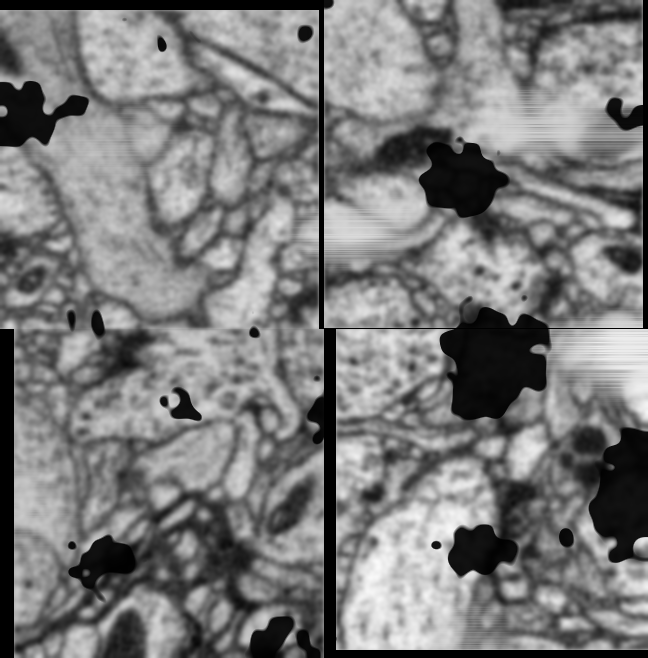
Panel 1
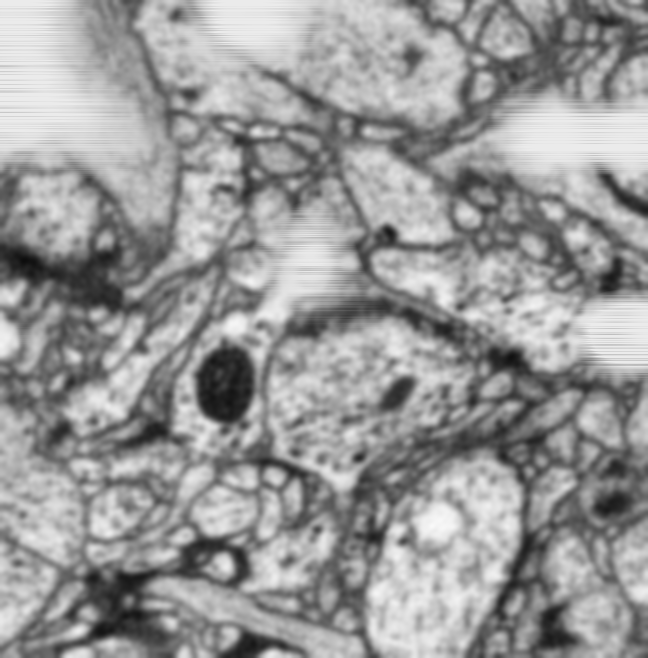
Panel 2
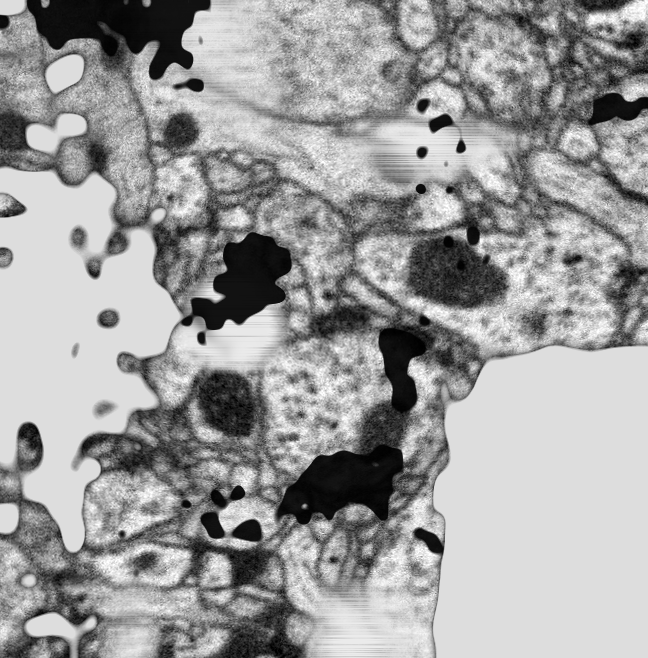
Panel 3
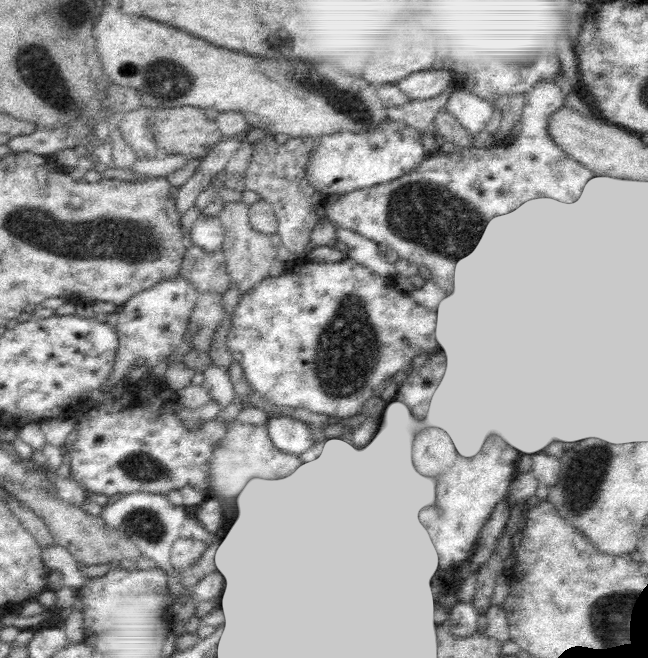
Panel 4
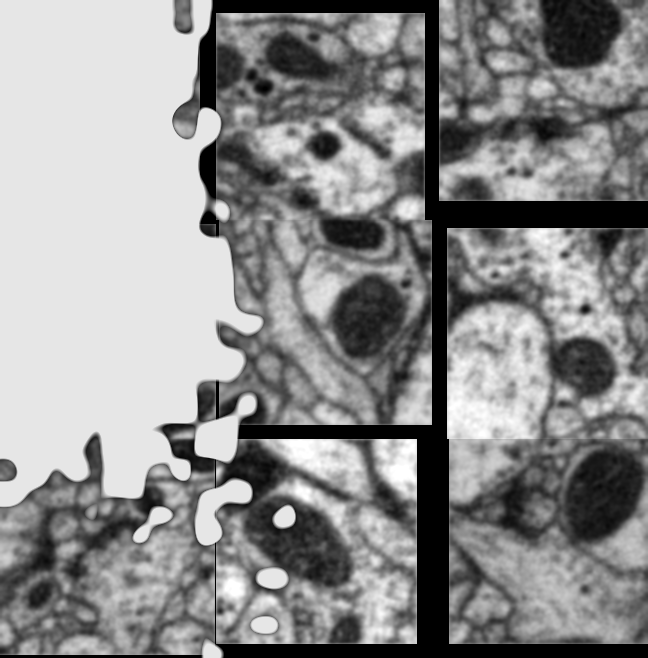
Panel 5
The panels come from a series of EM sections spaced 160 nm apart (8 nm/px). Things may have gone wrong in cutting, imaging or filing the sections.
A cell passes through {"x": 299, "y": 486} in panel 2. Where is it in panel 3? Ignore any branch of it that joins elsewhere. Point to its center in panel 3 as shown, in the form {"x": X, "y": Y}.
{"x": 300, "y": 550}

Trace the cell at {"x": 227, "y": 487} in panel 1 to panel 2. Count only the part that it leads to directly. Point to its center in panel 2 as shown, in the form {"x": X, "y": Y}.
{"x": 245, "y": 477}

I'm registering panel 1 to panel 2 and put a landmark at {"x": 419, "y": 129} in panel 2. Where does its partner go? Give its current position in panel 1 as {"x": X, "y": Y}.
{"x": 362, "y": 93}

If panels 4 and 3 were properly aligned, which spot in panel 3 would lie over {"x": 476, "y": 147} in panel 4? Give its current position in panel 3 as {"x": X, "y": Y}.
{"x": 511, "y": 205}

